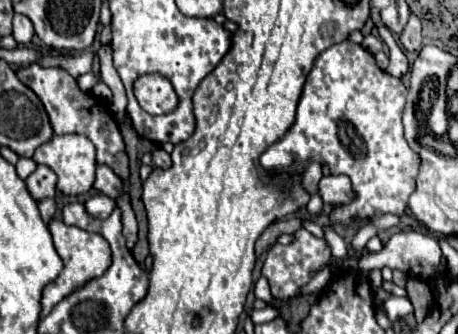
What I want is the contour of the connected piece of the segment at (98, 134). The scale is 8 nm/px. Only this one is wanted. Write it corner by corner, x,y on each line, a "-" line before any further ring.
33,62
27,67
20,68
16,76
42,100
50,124
54,128
54,134
84,134
96,146
96,164
106,164
114,170
118,178
128,180
130,174
128,174
128,154
126,154
124,138
110,110
110,102
106,98
84,92
78,86
78,82
62,68
43,68

